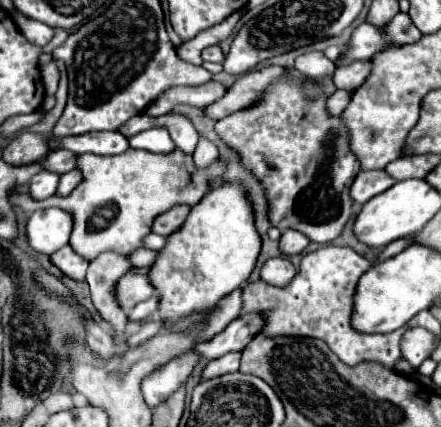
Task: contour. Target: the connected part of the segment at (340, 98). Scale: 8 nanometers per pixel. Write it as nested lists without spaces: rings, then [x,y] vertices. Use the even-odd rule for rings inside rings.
[[[338,89],[338,91],[328,99],[328,111],[330,111],[332,115],[340,115],[342,109],[346,109],[346,105],[350,103],[350,97],[352,97],[350,91],[340,91],[340,89]]]

